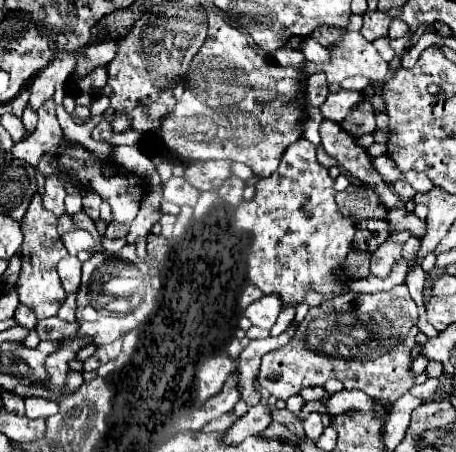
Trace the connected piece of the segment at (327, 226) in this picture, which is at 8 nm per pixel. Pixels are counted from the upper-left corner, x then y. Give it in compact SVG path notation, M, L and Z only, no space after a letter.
M304 137L286 149L274 175L258 179L256 195L236 207L232 227L252 237L248 279L266 295L276 293L284 307L296 307L308 291L336 295L352 283L342 263L354 249L356 223L338 211L334 179L316 161L316 147Z

